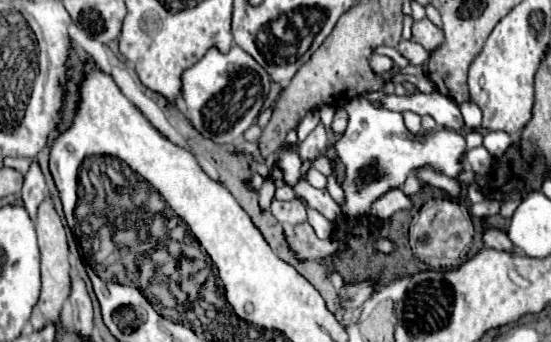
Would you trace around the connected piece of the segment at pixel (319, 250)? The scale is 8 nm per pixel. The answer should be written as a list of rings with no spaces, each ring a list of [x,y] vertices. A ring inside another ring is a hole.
[[[300,223],[294,227],[294,237],[290,239],[290,245],[300,259],[314,259],[314,261],[330,257],[338,247],[344,247],[336,239],[326,241],[318,239],[308,223]]]

